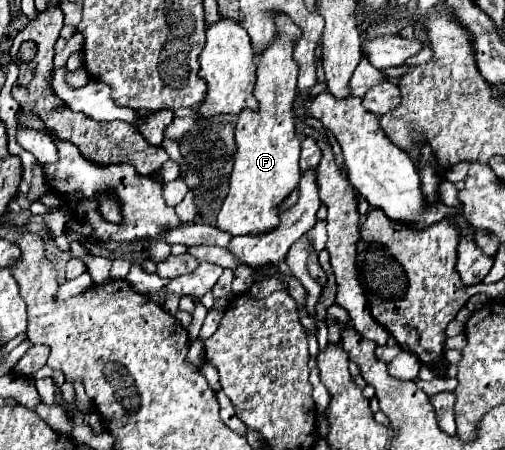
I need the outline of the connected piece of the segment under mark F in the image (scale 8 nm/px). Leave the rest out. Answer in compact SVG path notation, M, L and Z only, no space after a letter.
M278 16L278 36L266 48L264 56L258 56L258 80L254 96L260 102L260 110L244 110L238 116L234 128L236 154L234 170L230 174L230 192L218 214L218 228L230 232L230 236L258 236L274 230L280 224L280 204L298 186L300 144L306 136L300 136L294 128L294 98L298 64L292 60L294 42L300 36L300 28L288 18Z

